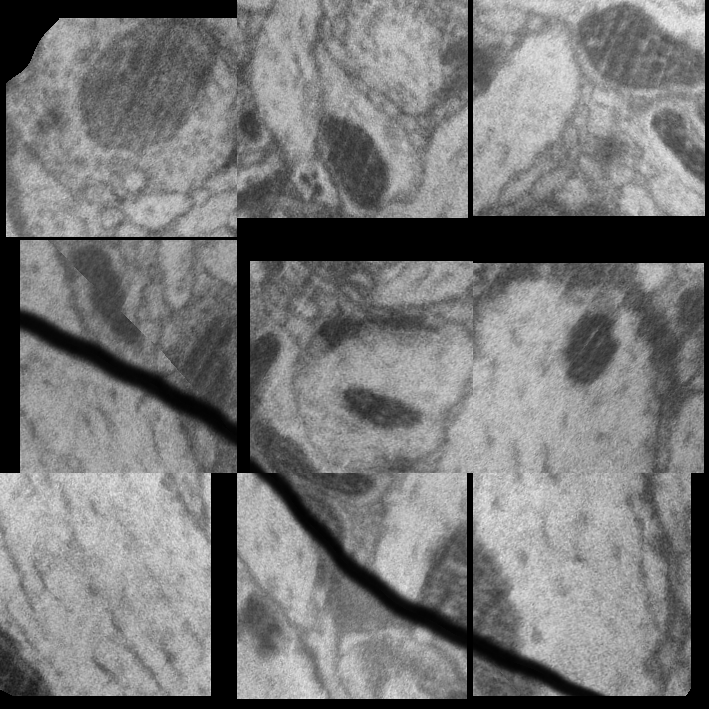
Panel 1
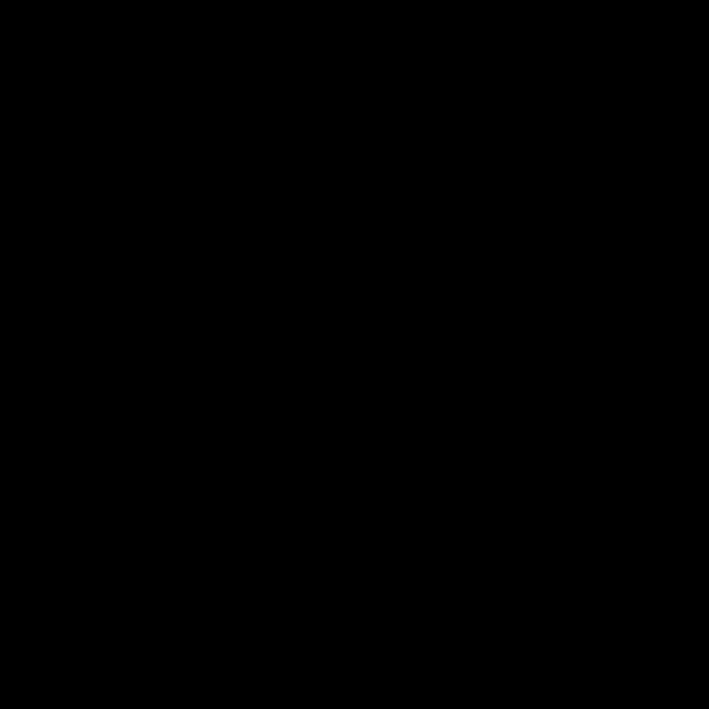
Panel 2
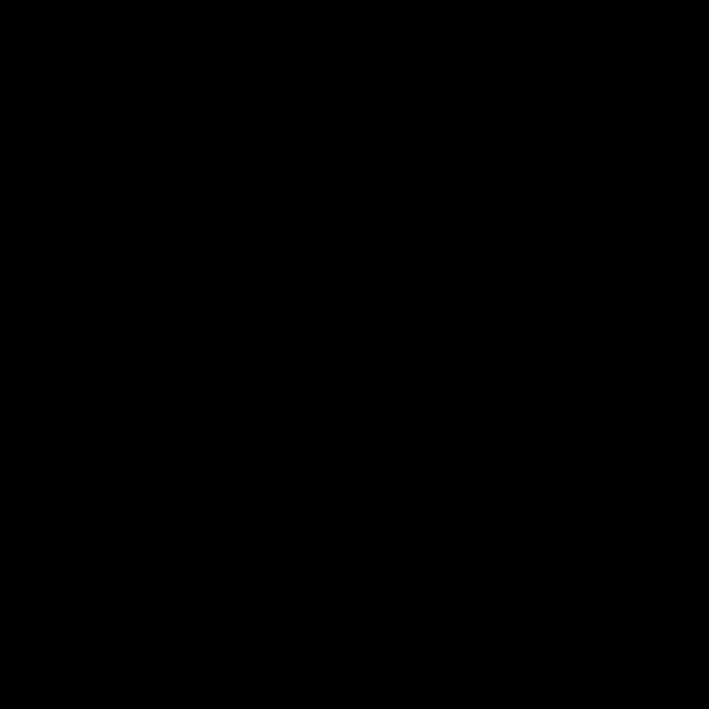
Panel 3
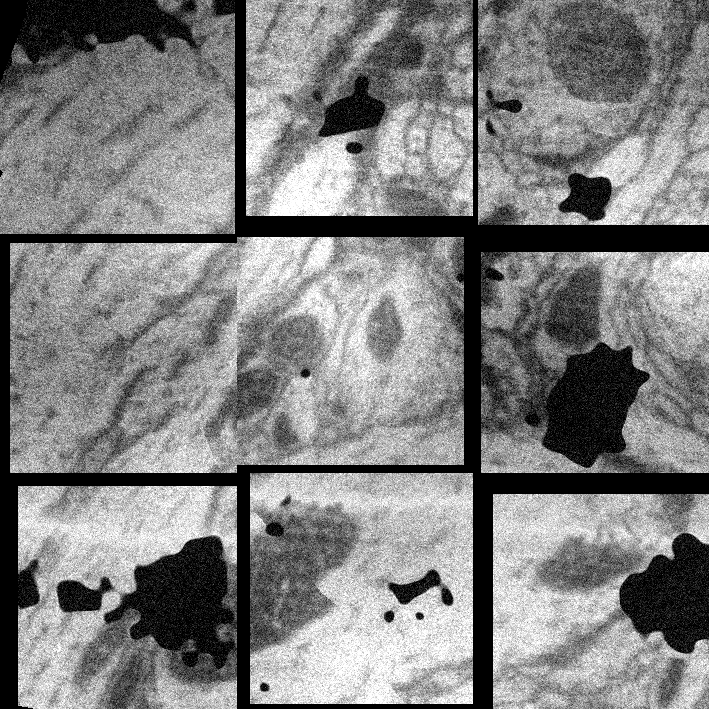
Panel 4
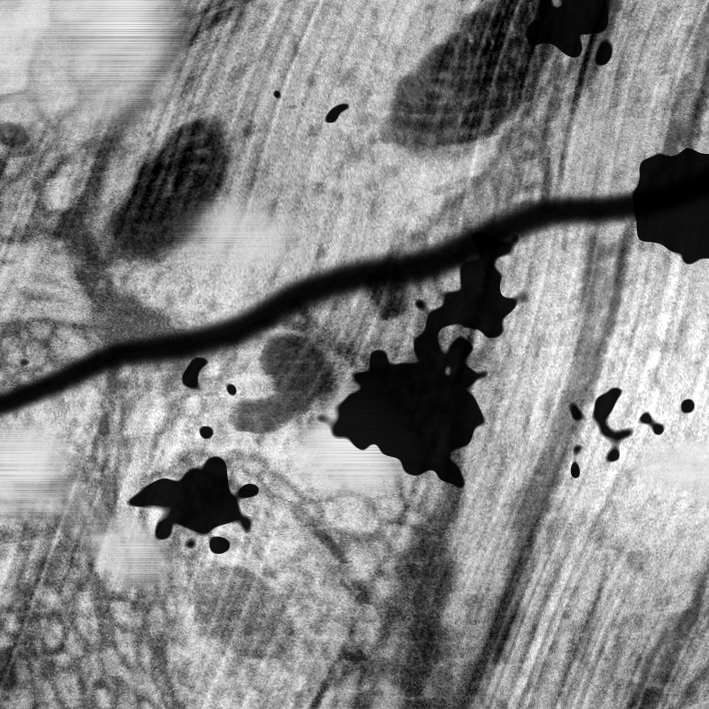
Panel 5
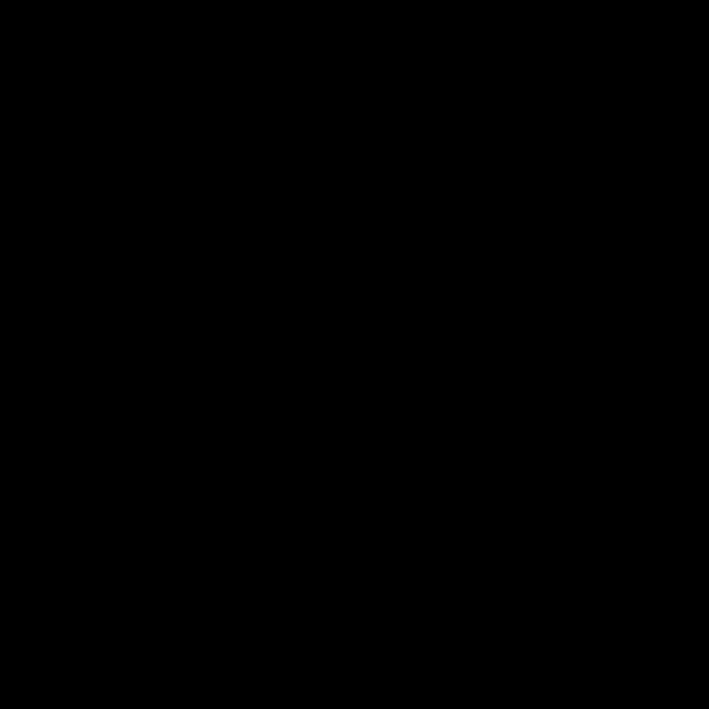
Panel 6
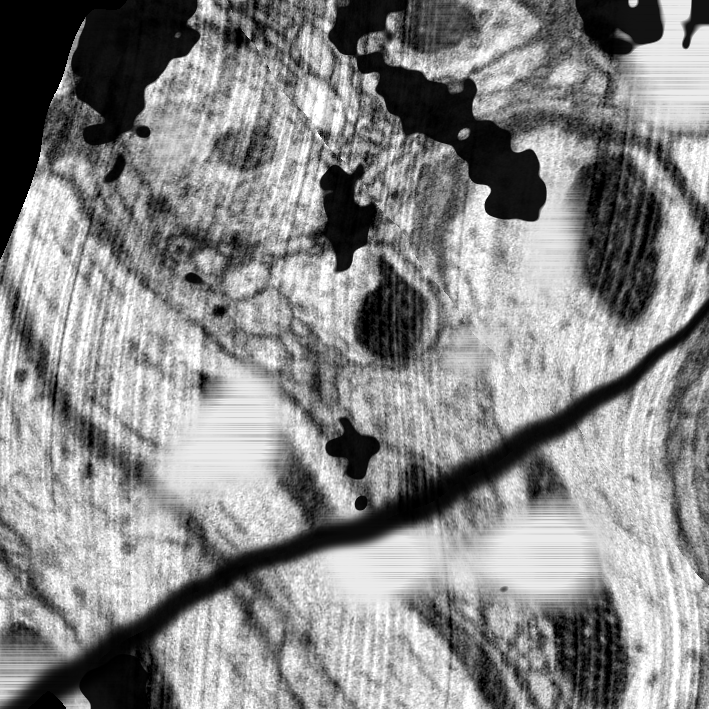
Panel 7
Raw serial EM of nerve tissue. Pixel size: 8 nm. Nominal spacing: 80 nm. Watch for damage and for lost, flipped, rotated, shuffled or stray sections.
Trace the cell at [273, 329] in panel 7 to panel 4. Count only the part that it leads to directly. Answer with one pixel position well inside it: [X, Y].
[446, 153]

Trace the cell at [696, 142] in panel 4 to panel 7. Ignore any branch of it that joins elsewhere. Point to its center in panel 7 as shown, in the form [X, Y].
[312, 51]

